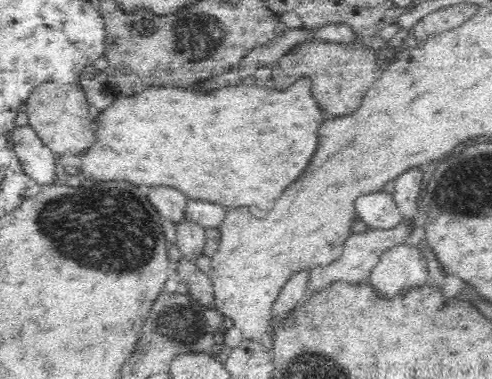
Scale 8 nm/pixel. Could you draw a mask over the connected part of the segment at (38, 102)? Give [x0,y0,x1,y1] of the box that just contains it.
[26,83,97,156]

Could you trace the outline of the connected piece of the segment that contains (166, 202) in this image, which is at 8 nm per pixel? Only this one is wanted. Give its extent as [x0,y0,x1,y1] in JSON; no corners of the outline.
[148,186,186,223]

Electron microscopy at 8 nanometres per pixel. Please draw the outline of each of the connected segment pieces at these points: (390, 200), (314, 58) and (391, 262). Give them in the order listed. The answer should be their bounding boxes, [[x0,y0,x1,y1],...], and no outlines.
[[355,188,403,231],[272,40,382,114],[368,244,429,298]]

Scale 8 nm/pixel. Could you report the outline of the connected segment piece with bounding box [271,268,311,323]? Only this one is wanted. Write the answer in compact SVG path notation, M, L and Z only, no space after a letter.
M302 268L300 272L294 272L290 280L282 287L278 300L274 303L271 322L278 322L290 313L297 304L307 295L307 286L310 282L311 268Z

